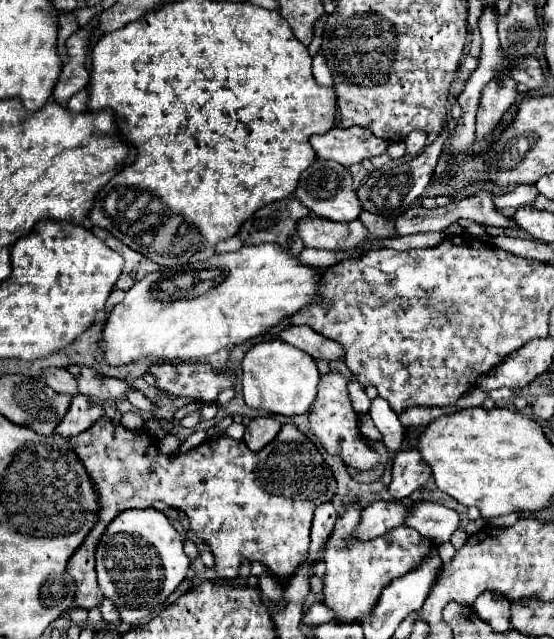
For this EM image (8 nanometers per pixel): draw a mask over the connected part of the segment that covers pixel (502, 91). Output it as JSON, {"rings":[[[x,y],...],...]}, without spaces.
{"rings":[[[500,76],[484,86],[478,114],[476,114],[476,138],[484,140],[500,126],[504,114],[516,102],[516,82]]]}

